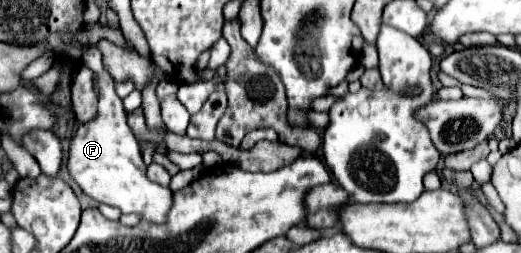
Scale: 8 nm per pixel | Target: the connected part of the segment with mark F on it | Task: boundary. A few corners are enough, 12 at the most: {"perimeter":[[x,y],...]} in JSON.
{"perimeter":[[98,48],[98,116],[80,126],[70,176],[96,202],[164,224],[172,190],[148,180]]}

